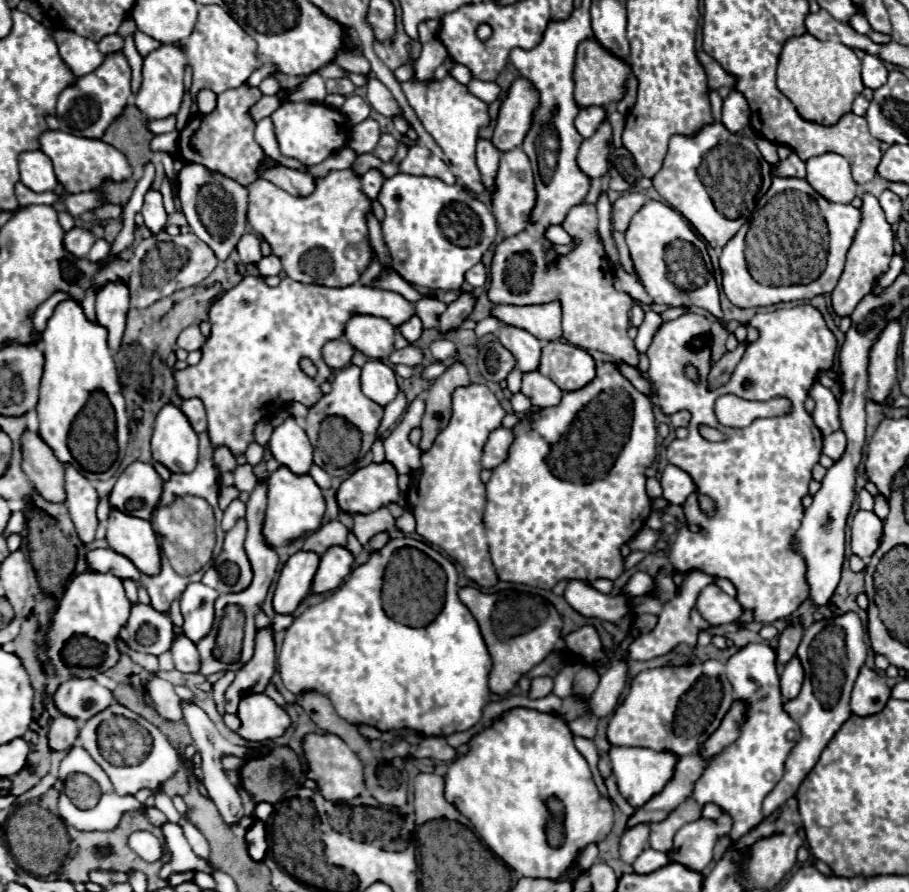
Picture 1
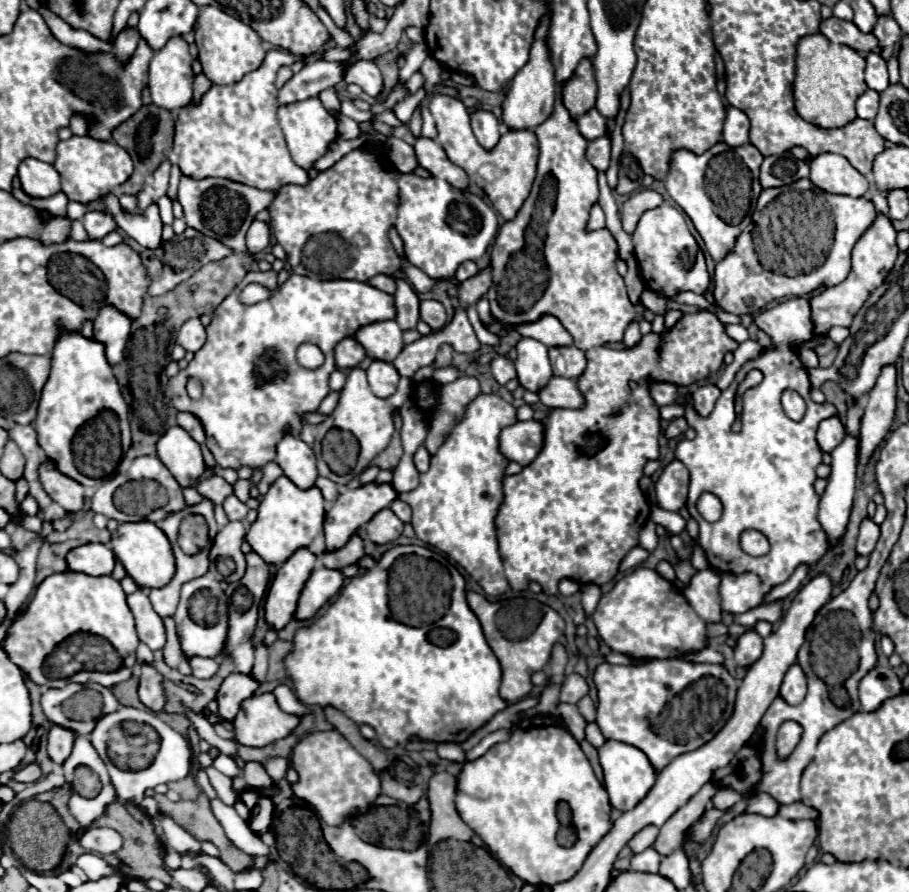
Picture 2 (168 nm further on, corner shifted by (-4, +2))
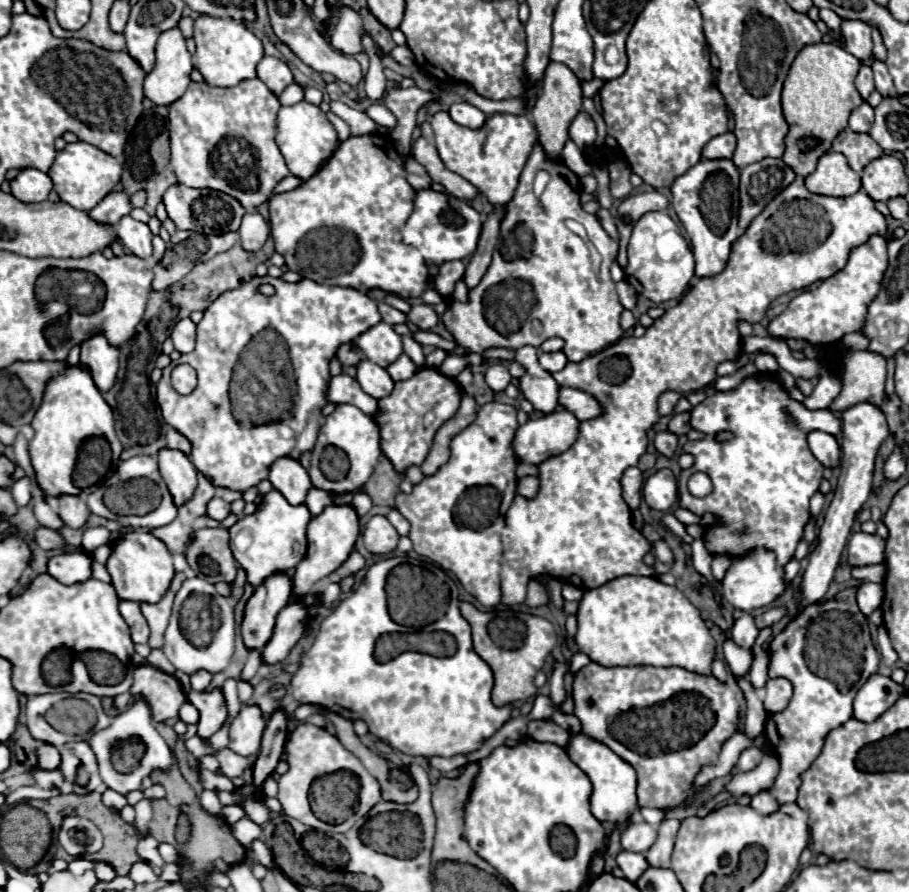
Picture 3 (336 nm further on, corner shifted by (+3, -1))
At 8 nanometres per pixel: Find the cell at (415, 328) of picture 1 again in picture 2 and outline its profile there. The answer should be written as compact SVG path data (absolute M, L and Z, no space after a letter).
M396 279L396 323L400 325L400 329L416 329L416 323L420 321L420 299L416 295L416 291L412 289L412 285L406 279Z

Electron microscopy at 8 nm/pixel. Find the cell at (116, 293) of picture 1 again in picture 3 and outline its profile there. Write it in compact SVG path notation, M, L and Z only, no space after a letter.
M97 334L81 344L81 362L79 362L93 378L99 392L107 392L113 388L117 370L119 370L119 350L107 344L107 340Z

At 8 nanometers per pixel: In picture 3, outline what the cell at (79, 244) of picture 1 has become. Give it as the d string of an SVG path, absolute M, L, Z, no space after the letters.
M123 190L119 192L111 192L107 194L89 214L93 216L93 220L103 222L103 224L117 224L123 216L127 216L133 210L131 204L131 196Z

